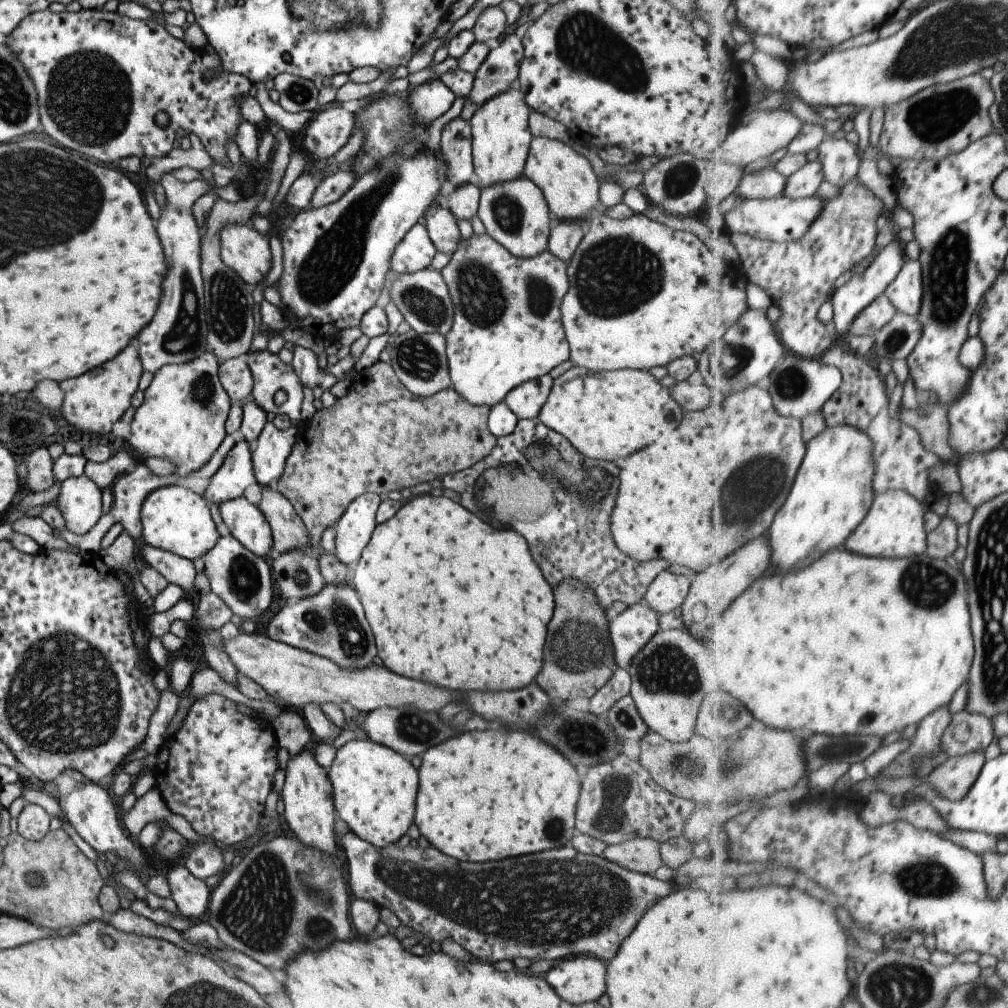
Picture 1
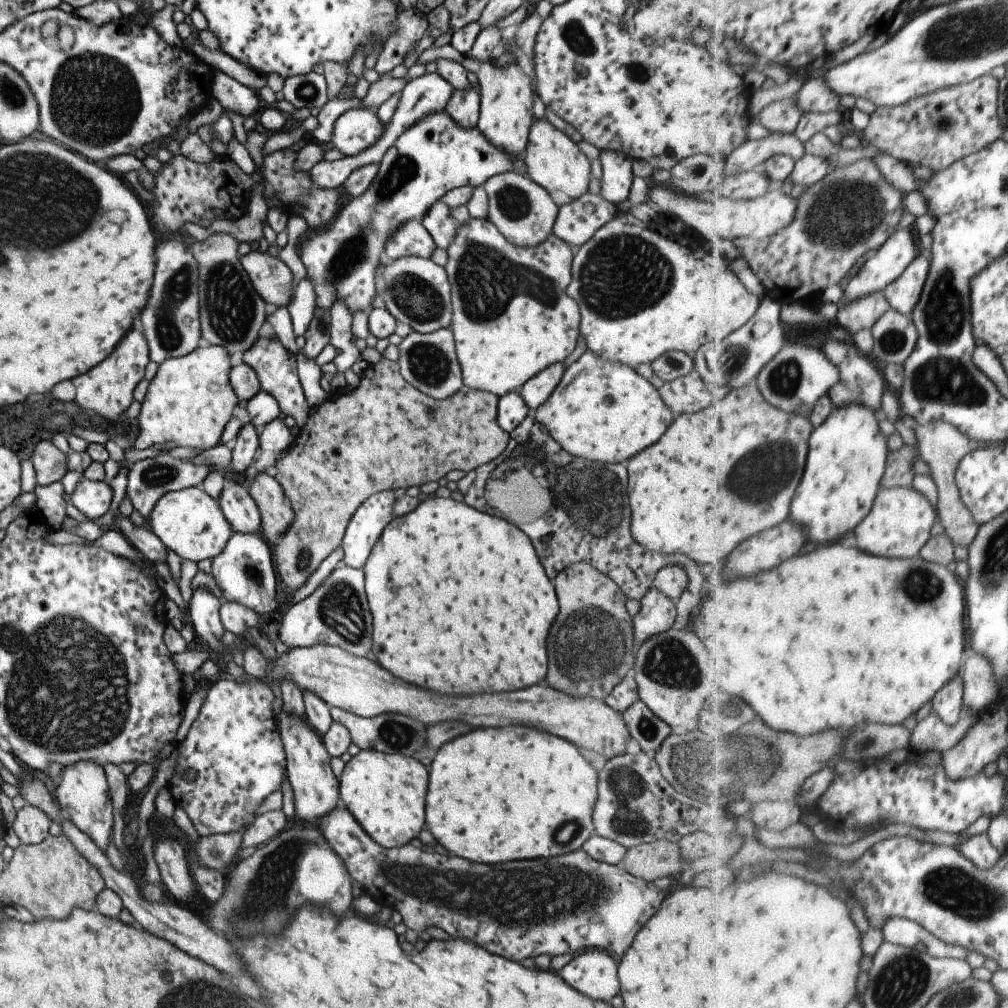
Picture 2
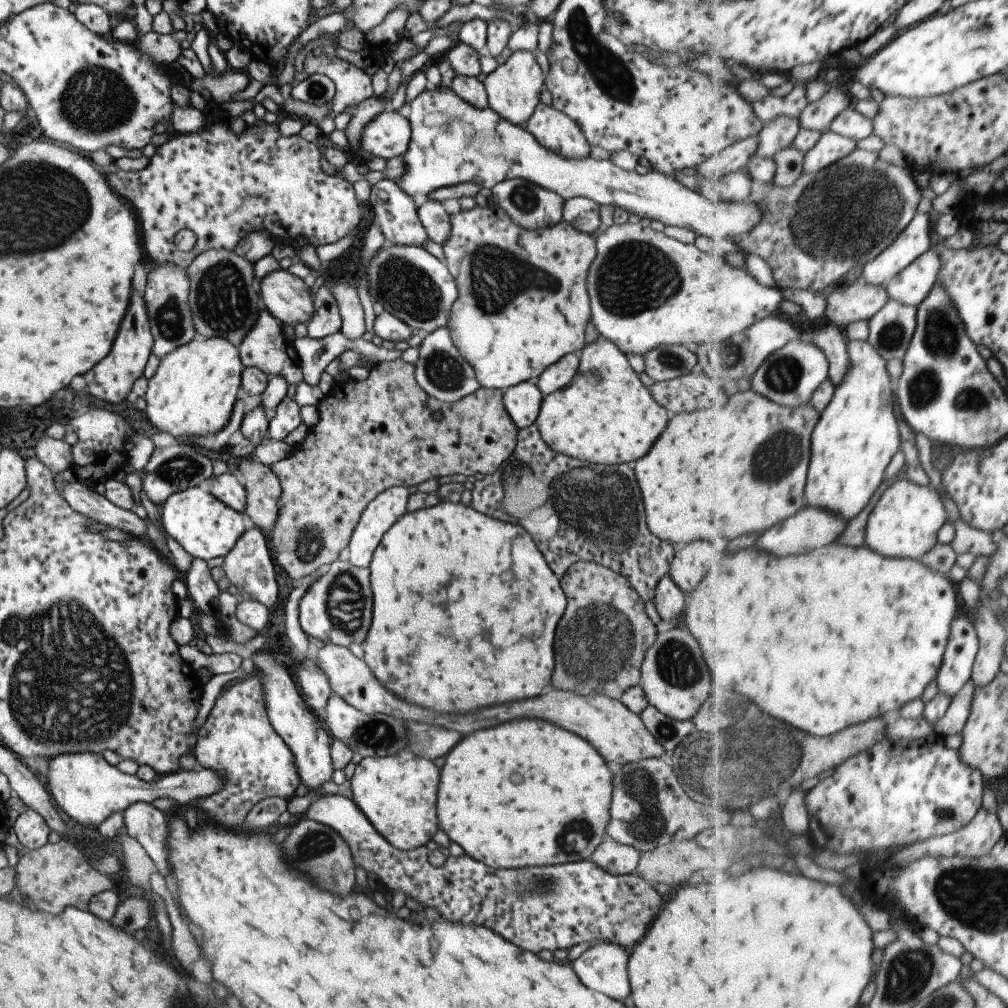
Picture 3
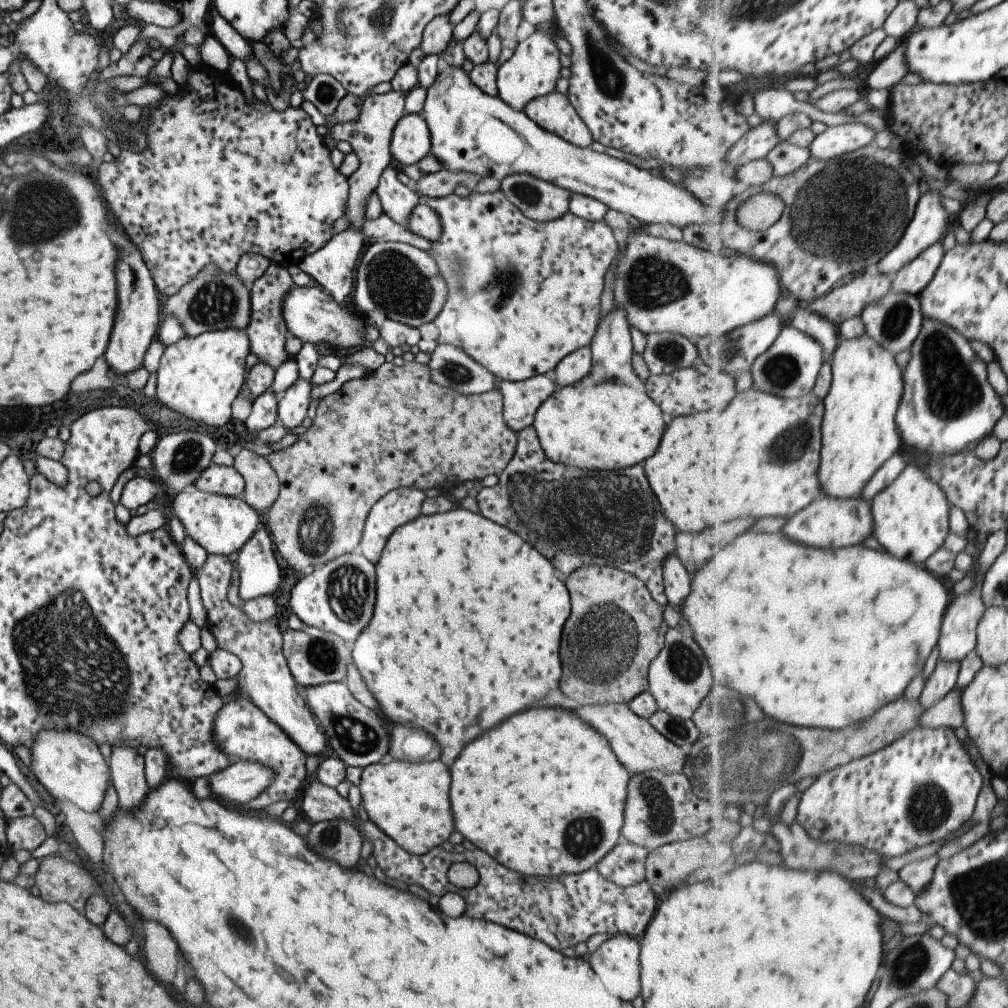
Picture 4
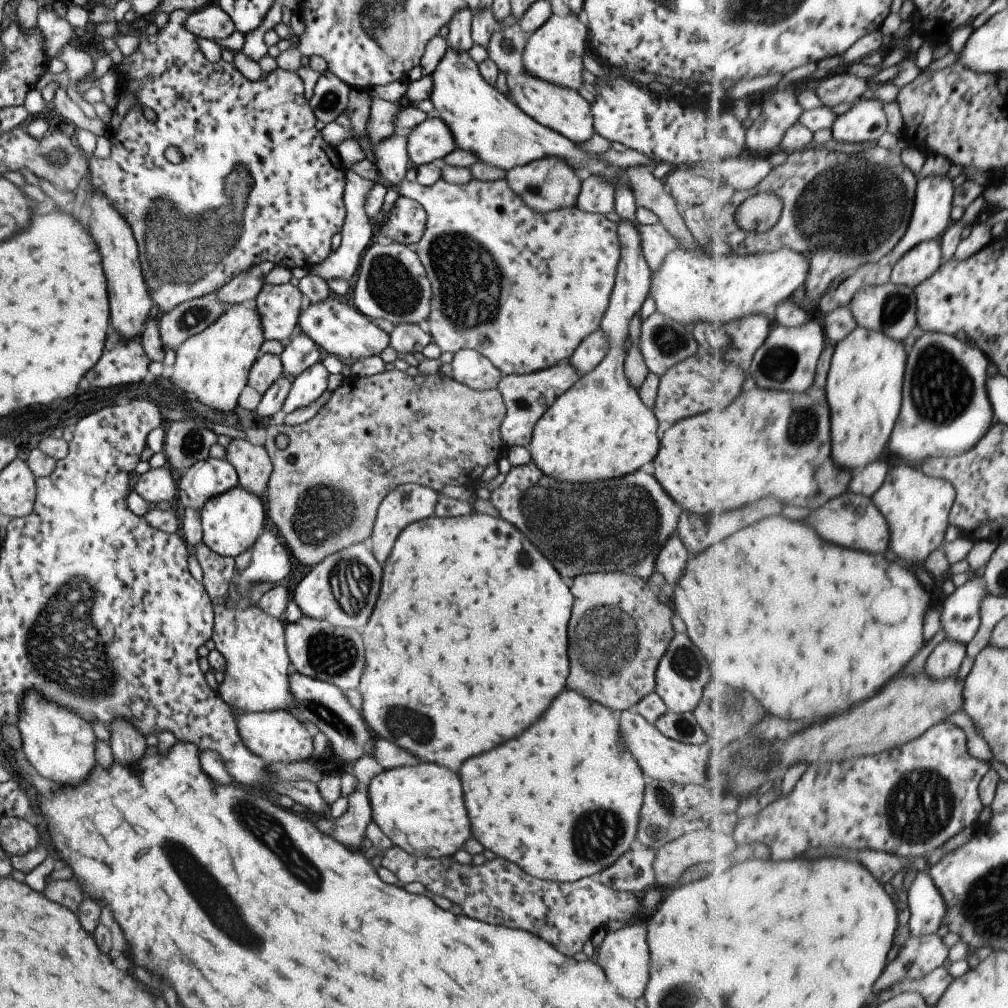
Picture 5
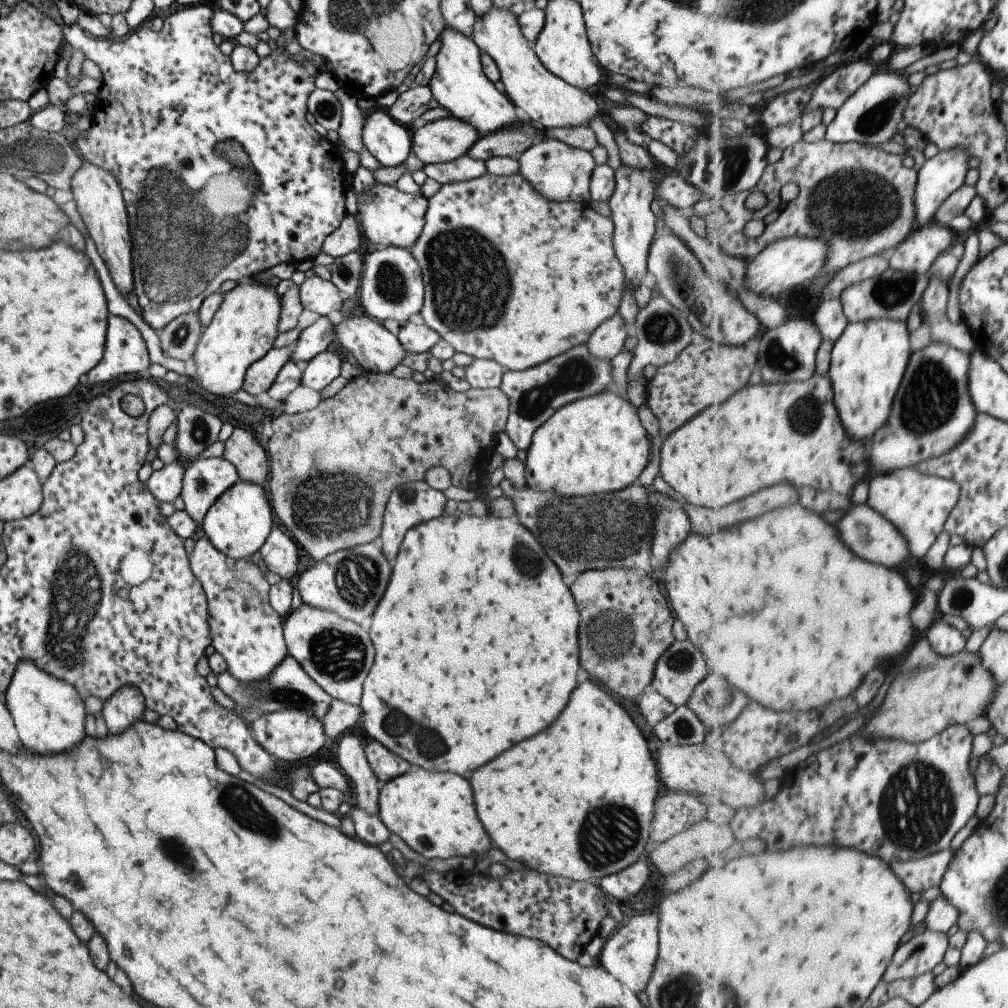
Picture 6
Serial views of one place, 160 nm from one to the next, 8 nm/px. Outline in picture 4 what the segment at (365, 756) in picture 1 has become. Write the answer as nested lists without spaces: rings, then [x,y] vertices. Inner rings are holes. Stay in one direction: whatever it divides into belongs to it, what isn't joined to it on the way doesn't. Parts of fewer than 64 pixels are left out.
[[[399,758],[386,764],[367,765],[362,768],[358,790],[368,820],[409,854],[424,855],[455,831],[447,800],[449,772],[441,762],[410,763]]]

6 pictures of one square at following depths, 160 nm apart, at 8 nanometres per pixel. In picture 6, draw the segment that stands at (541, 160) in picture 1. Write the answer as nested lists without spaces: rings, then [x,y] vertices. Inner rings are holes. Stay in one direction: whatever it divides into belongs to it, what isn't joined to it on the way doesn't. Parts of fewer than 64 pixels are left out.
[[[491,5],[483,14],[474,18],[470,37],[481,53],[493,59],[504,86],[503,93],[518,113],[541,129],[543,134],[557,127],[588,126],[588,120],[597,115],[597,106],[590,95],[563,82],[539,62],[531,42],[521,34],[516,16],[509,9]]]

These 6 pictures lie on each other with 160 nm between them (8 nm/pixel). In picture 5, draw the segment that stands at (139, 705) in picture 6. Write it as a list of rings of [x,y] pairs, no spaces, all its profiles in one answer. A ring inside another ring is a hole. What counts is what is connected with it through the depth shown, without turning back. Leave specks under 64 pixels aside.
[[[127,719],[111,721],[106,728],[113,761],[122,765],[132,765],[132,762],[140,759],[140,756],[148,751],[145,747],[145,737]]]

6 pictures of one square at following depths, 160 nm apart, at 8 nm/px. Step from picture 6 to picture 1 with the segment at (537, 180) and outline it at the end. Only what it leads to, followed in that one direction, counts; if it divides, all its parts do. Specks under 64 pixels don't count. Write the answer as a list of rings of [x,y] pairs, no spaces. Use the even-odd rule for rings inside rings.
[[[522,175],[480,190],[476,215],[485,233],[515,258],[531,258],[547,248],[549,222],[552,222],[549,214],[541,189]]]

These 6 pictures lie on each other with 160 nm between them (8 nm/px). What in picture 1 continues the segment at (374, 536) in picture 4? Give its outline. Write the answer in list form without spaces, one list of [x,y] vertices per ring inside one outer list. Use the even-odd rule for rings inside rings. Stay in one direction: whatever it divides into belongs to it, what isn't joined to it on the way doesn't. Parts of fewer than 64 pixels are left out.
[[[361,493],[354,498],[334,524],[334,556],[340,563],[357,562],[376,525],[377,493]]]

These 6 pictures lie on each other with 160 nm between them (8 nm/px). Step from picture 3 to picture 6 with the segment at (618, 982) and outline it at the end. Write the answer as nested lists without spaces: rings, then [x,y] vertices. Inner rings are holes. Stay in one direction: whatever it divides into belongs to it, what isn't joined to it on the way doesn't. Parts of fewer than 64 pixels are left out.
[[[653,908],[653,910],[645,910],[645,912],[642,911],[631,916],[627,920],[627,924],[613,930],[604,940],[595,962],[631,992],[636,993],[645,990],[657,951],[658,914],[657,910]]]

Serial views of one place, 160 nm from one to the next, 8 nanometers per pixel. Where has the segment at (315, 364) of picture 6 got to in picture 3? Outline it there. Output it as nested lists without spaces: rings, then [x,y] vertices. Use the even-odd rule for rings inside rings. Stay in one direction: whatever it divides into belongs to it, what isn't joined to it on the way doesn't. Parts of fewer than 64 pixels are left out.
[[[285,395],[269,415],[267,434],[273,440],[282,441],[293,428],[301,423],[300,407],[294,399]]]

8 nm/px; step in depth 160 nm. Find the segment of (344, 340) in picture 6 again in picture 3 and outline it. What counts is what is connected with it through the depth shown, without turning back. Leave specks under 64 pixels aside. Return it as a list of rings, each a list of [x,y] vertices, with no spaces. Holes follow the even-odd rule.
[[[279,269],[264,276],[258,288],[261,304],[281,325],[305,325],[309,322],[314,311],[314,298],[301,279]]]

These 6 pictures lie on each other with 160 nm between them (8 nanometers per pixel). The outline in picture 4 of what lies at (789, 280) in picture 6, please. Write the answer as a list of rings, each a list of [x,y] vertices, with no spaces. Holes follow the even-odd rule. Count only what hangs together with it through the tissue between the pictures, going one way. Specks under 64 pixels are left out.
[[[629,230],[627,246],[623,257],[619,260],[615,272],[615,286],[613,286],[613,307],[619,307],[626,312],[626,319],[628,320],[628,327],[634,326],[638,328],[644,336],[647,333],[677,333],[685,338],[688,338],[693,344],[701,337],[707,336],[725,336],[727,333],[733,332],[735,329],[741,329],[742,326],[758,321],[760,318],[766,317],[767,314],[776,312],[775,306],[781,299],[781,292],[783,292],[782,270],[773,263],[760,261],[753,257],[748,257],[742,252],[730,252],[729,256],[723,256],[724,249],[714,247],[698,249],[697,247],[688,245],[684,240],[668,241],[661,237],[652,237],[639,233],[638,230]]]

